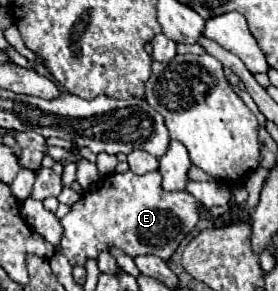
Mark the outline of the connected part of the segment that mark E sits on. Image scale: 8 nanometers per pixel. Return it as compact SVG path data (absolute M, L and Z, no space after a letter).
M132 171L114 173L102 179L98 189L86 191L72 207L70 211L60 219L60 225L64 229L58 251L70 261L70 265L84 265L88 259L96 259L100 251L110 251L112 247L122 249L128 257L138 255L156 255L164 261L170 259L170 255L178 249L180 241L194 229L198 223L198 211L196 211L196 199L188 191L162 191L160 187L162 177L158 171L136 175Z

